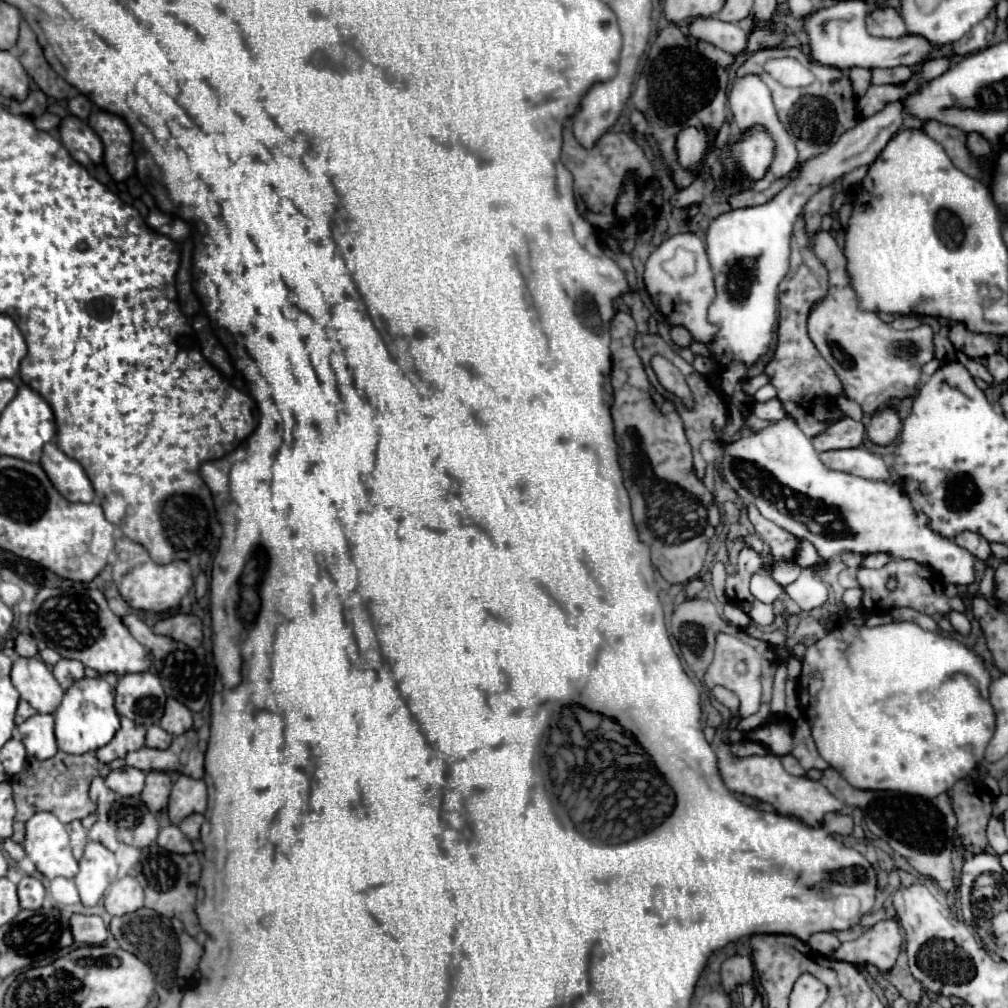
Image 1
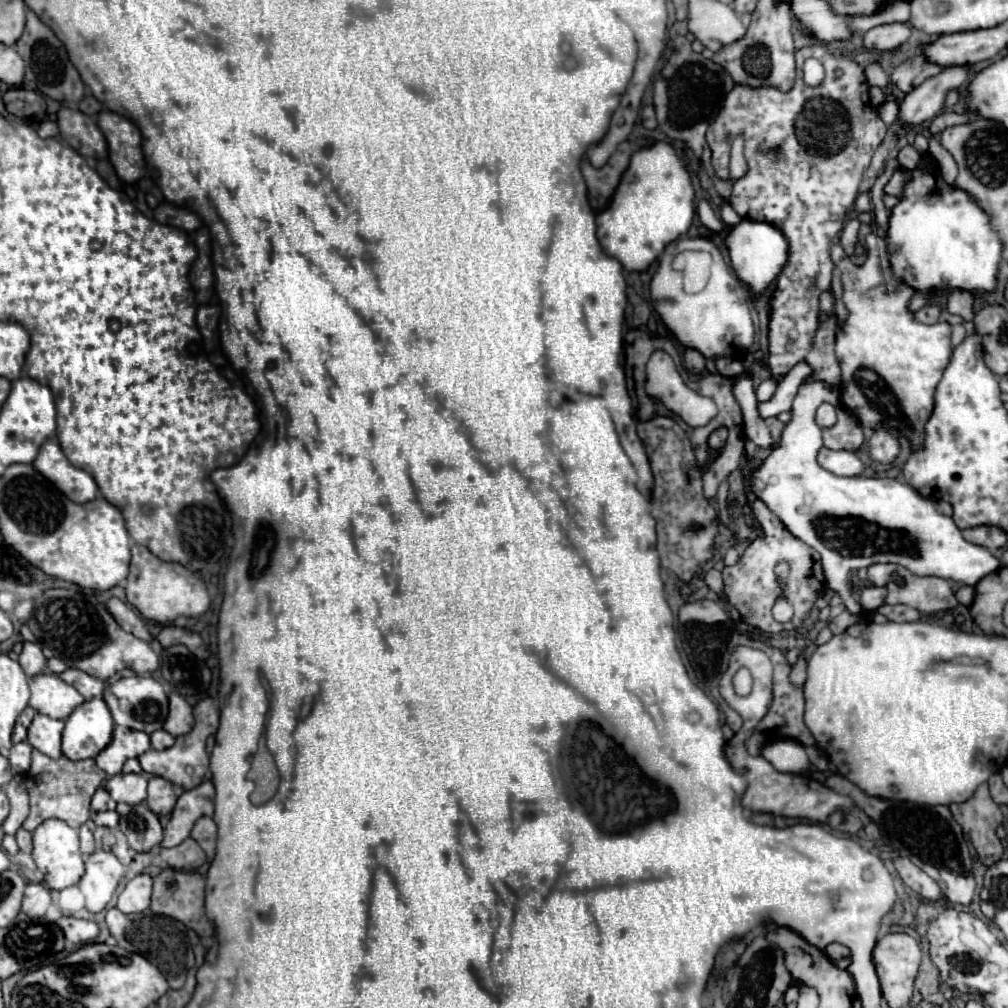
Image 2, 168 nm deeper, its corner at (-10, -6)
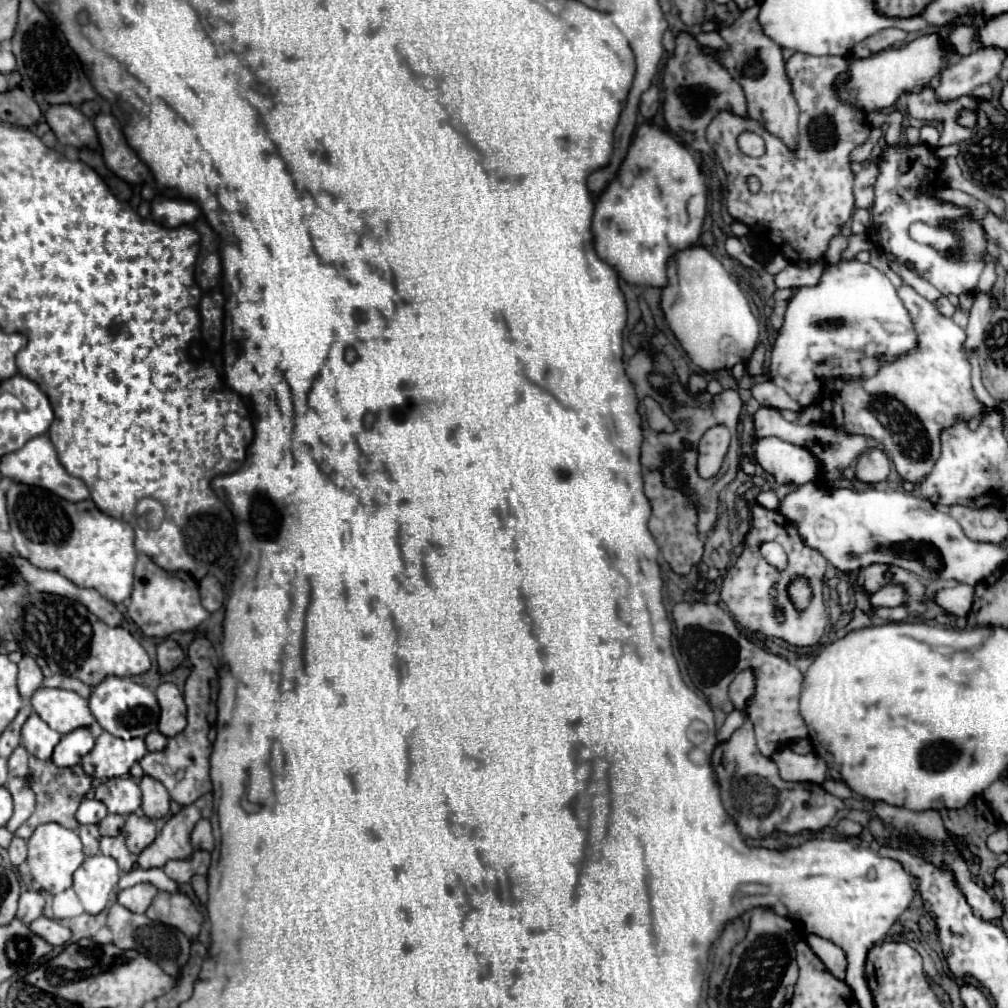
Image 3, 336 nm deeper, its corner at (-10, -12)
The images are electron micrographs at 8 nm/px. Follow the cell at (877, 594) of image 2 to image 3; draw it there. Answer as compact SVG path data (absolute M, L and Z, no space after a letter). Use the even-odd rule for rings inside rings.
M888 584L870 596L872 606L902 606L904 590L898 584Z

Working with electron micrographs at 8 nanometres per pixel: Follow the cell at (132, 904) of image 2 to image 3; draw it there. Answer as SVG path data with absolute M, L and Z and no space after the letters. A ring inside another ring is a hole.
M136 884L132 888L122 890L118 894L118 902L122 906L126 906L128 910L132 910L132 912L144 912L150 906L154 894L158 894L156 886L152 886L152 884Z

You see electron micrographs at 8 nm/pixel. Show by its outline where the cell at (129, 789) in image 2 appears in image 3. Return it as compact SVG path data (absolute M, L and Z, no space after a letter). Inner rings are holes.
M130 776L104 780L96 788L96 800L104 802L112 814L132 814L140 808L142 792Z

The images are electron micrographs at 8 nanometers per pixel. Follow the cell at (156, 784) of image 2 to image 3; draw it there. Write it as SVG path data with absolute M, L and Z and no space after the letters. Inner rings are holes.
M142 776L140 790L142 790L142 806L140 808L148 818L162 818L168 814L170 796L168 796L166 788L162 786L162 782L158 782L150 776Z

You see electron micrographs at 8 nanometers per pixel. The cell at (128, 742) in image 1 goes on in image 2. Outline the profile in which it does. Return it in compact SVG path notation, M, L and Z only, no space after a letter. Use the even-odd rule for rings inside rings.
M116 726L112 742L96 756L96 764L108 776L114 776L114 774L118 774L122 770L122 764L126 760L138 758L146 750L150 750L150 736L146 732Z

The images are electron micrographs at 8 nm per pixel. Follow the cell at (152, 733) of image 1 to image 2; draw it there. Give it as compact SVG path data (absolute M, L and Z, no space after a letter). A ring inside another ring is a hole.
M158 730L150 734L150 742L154 750L166 750L170 746L174 746L174 736L170 736L166 730Z

